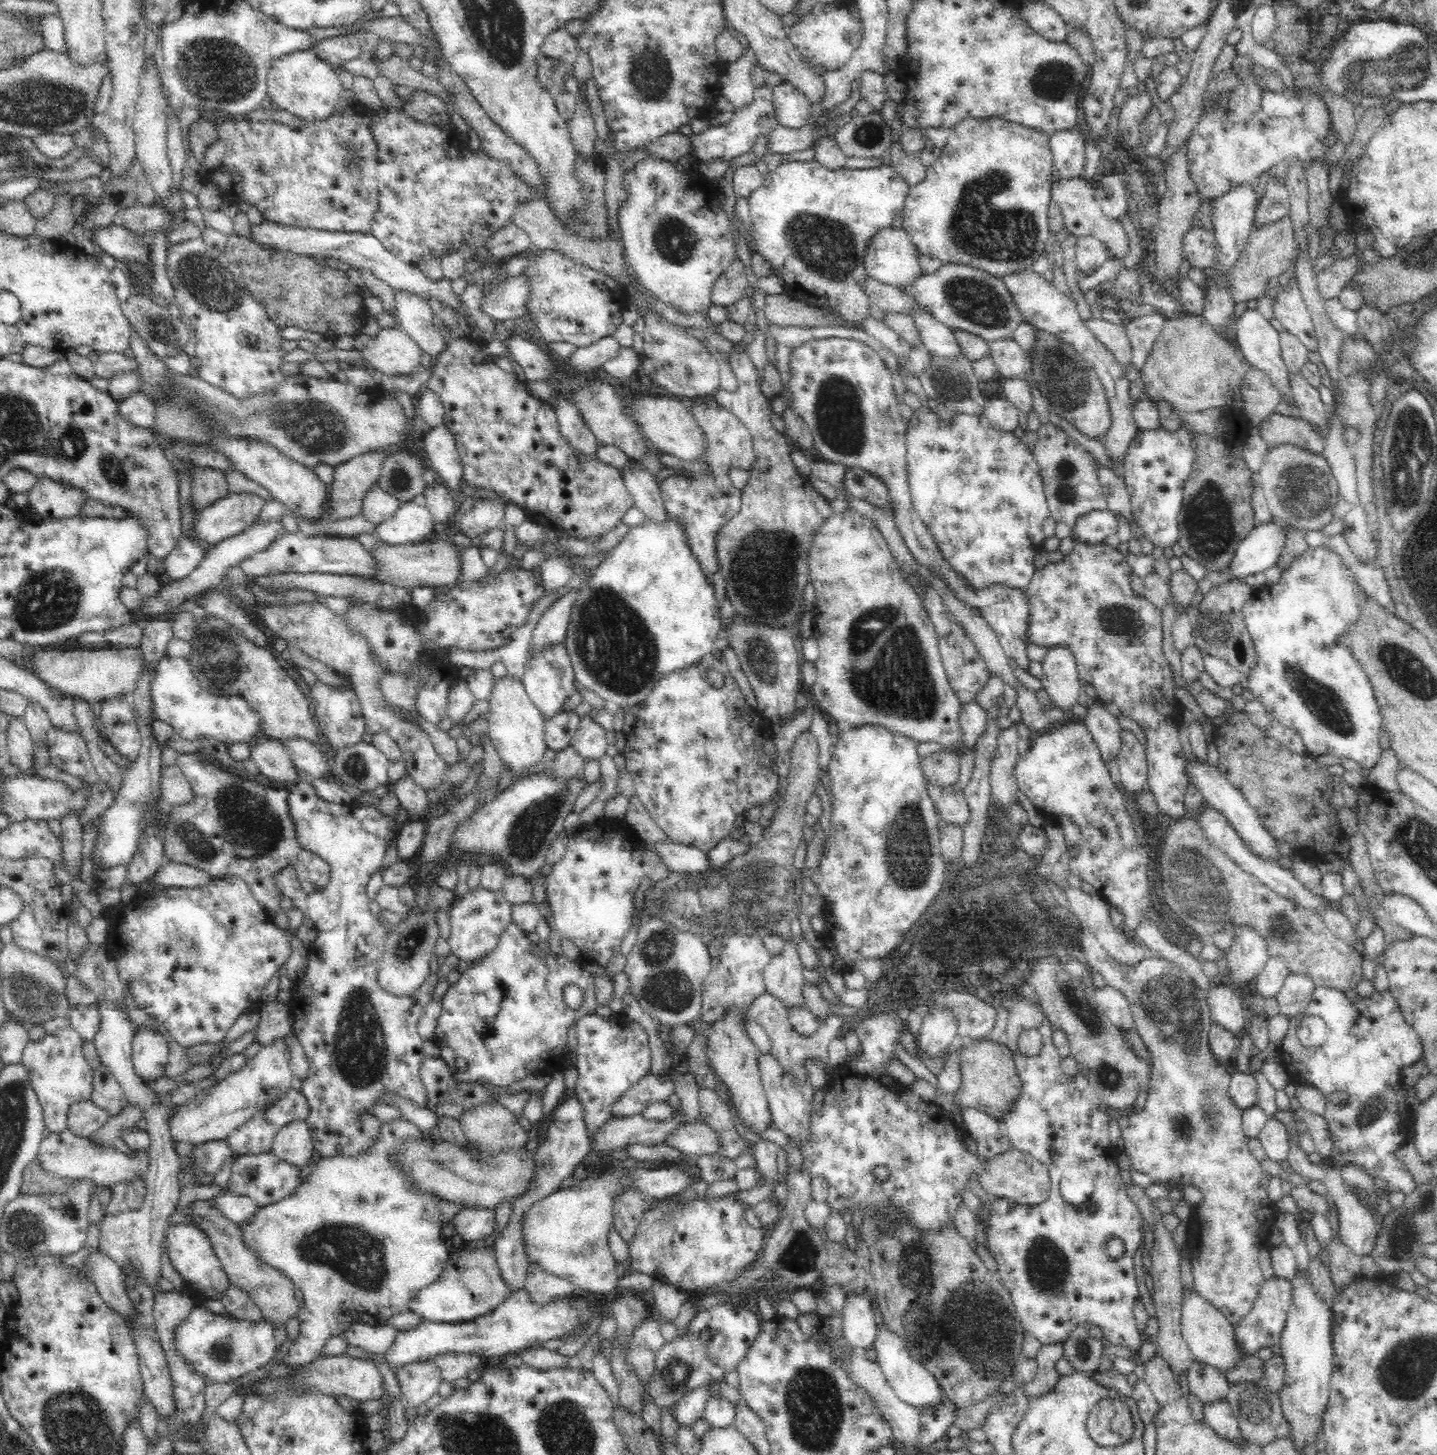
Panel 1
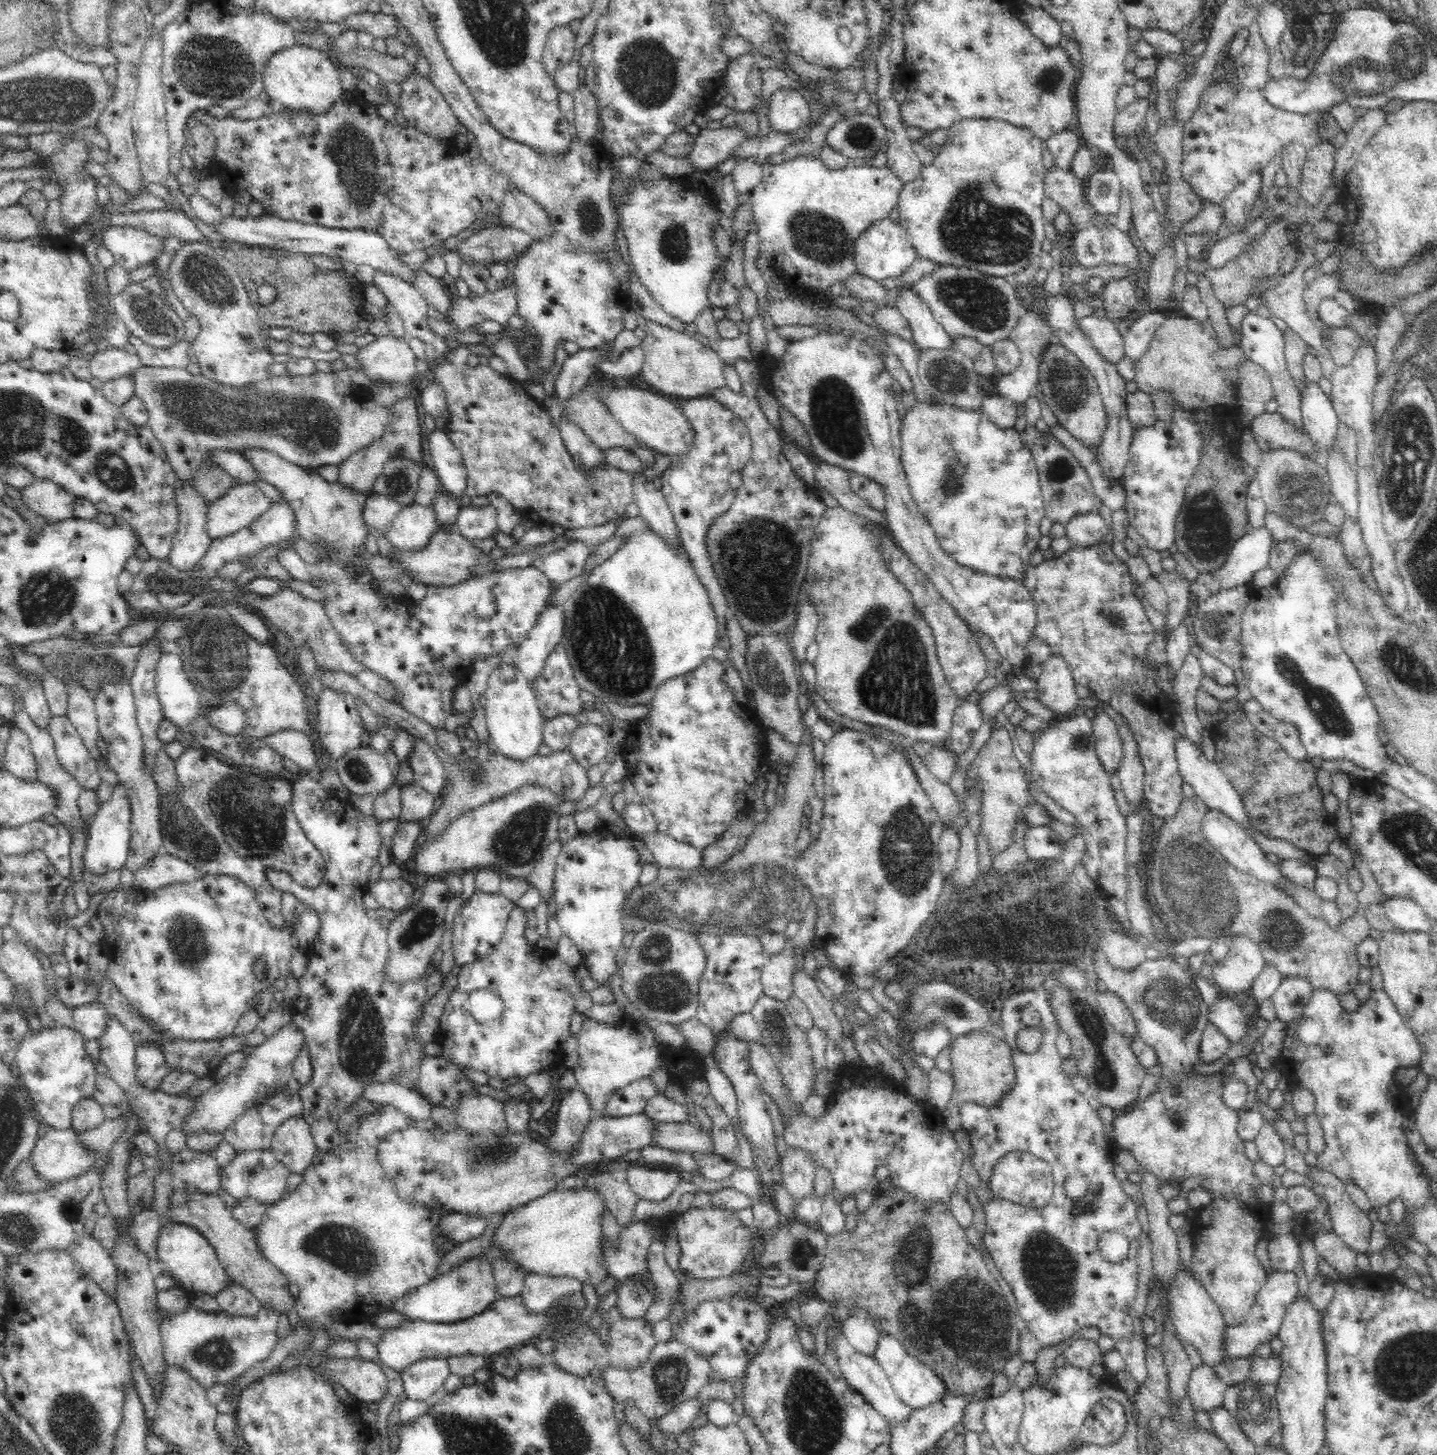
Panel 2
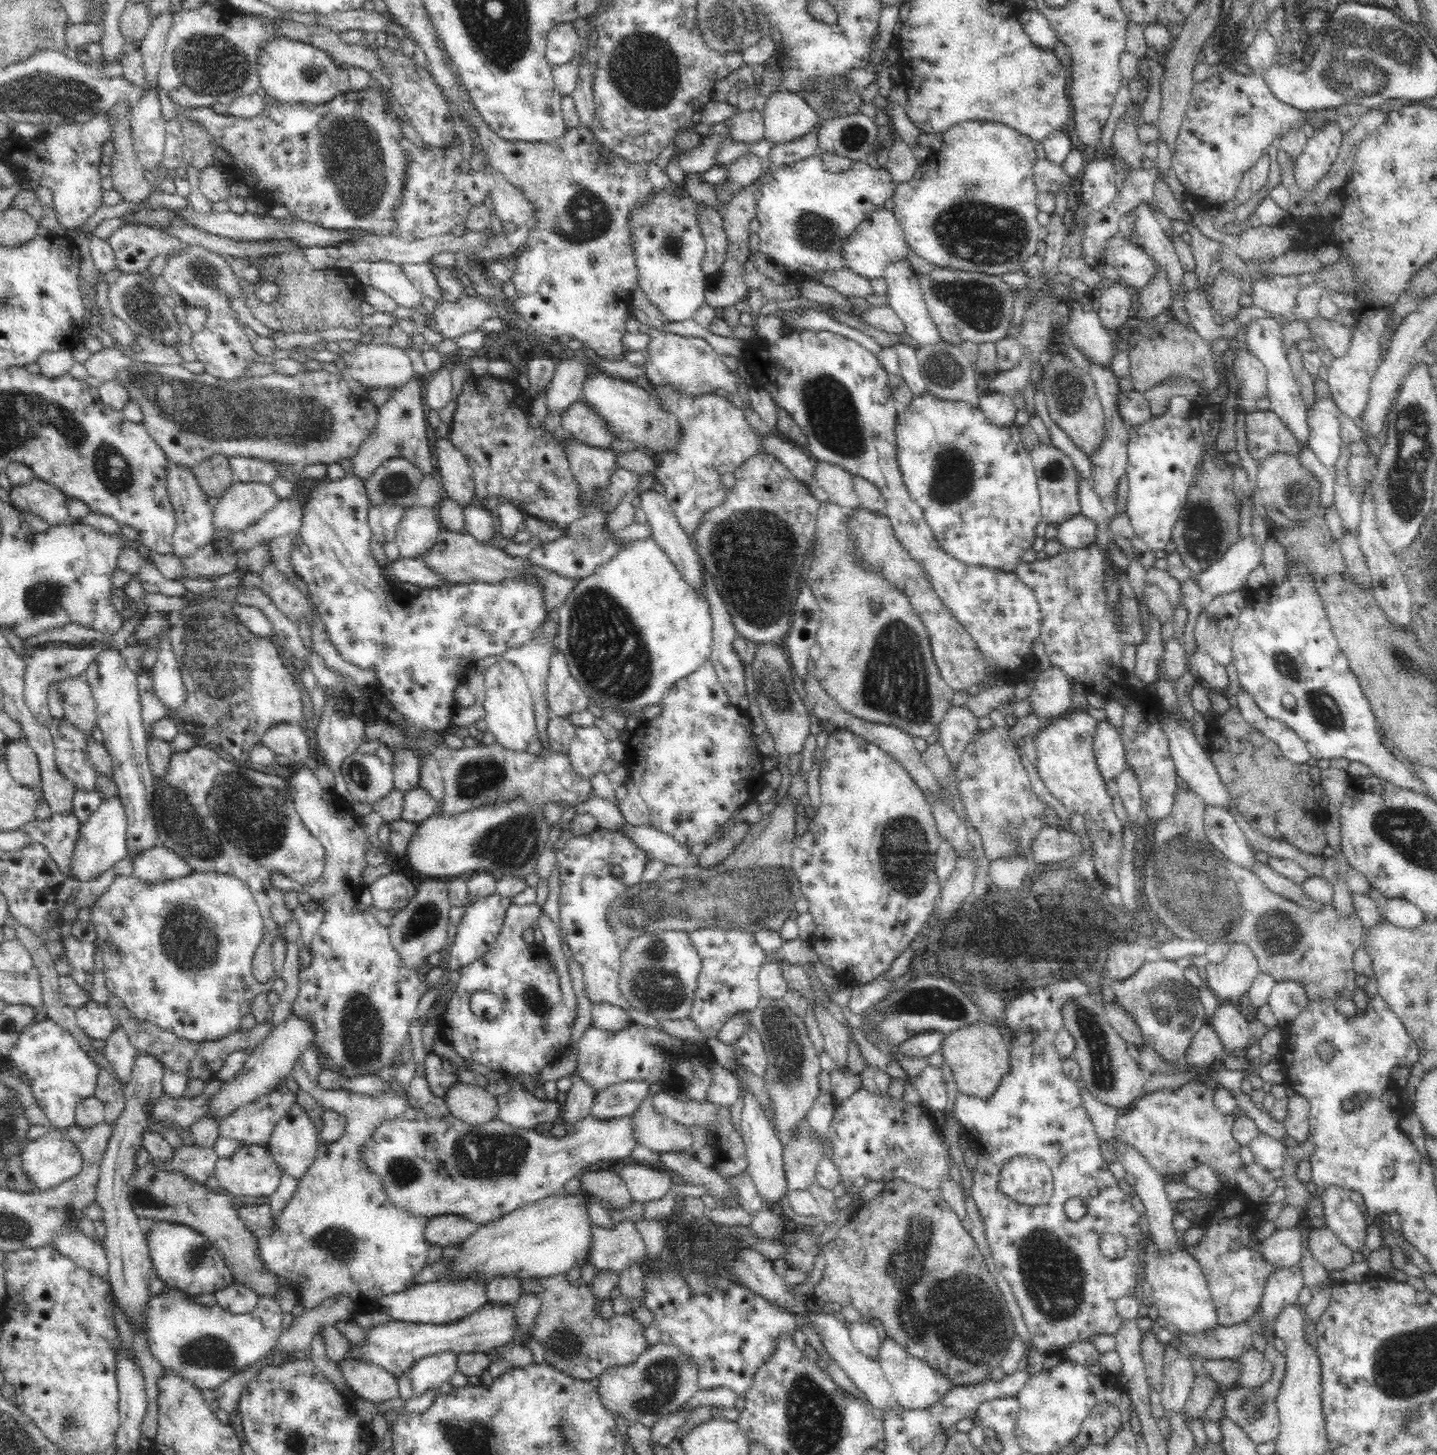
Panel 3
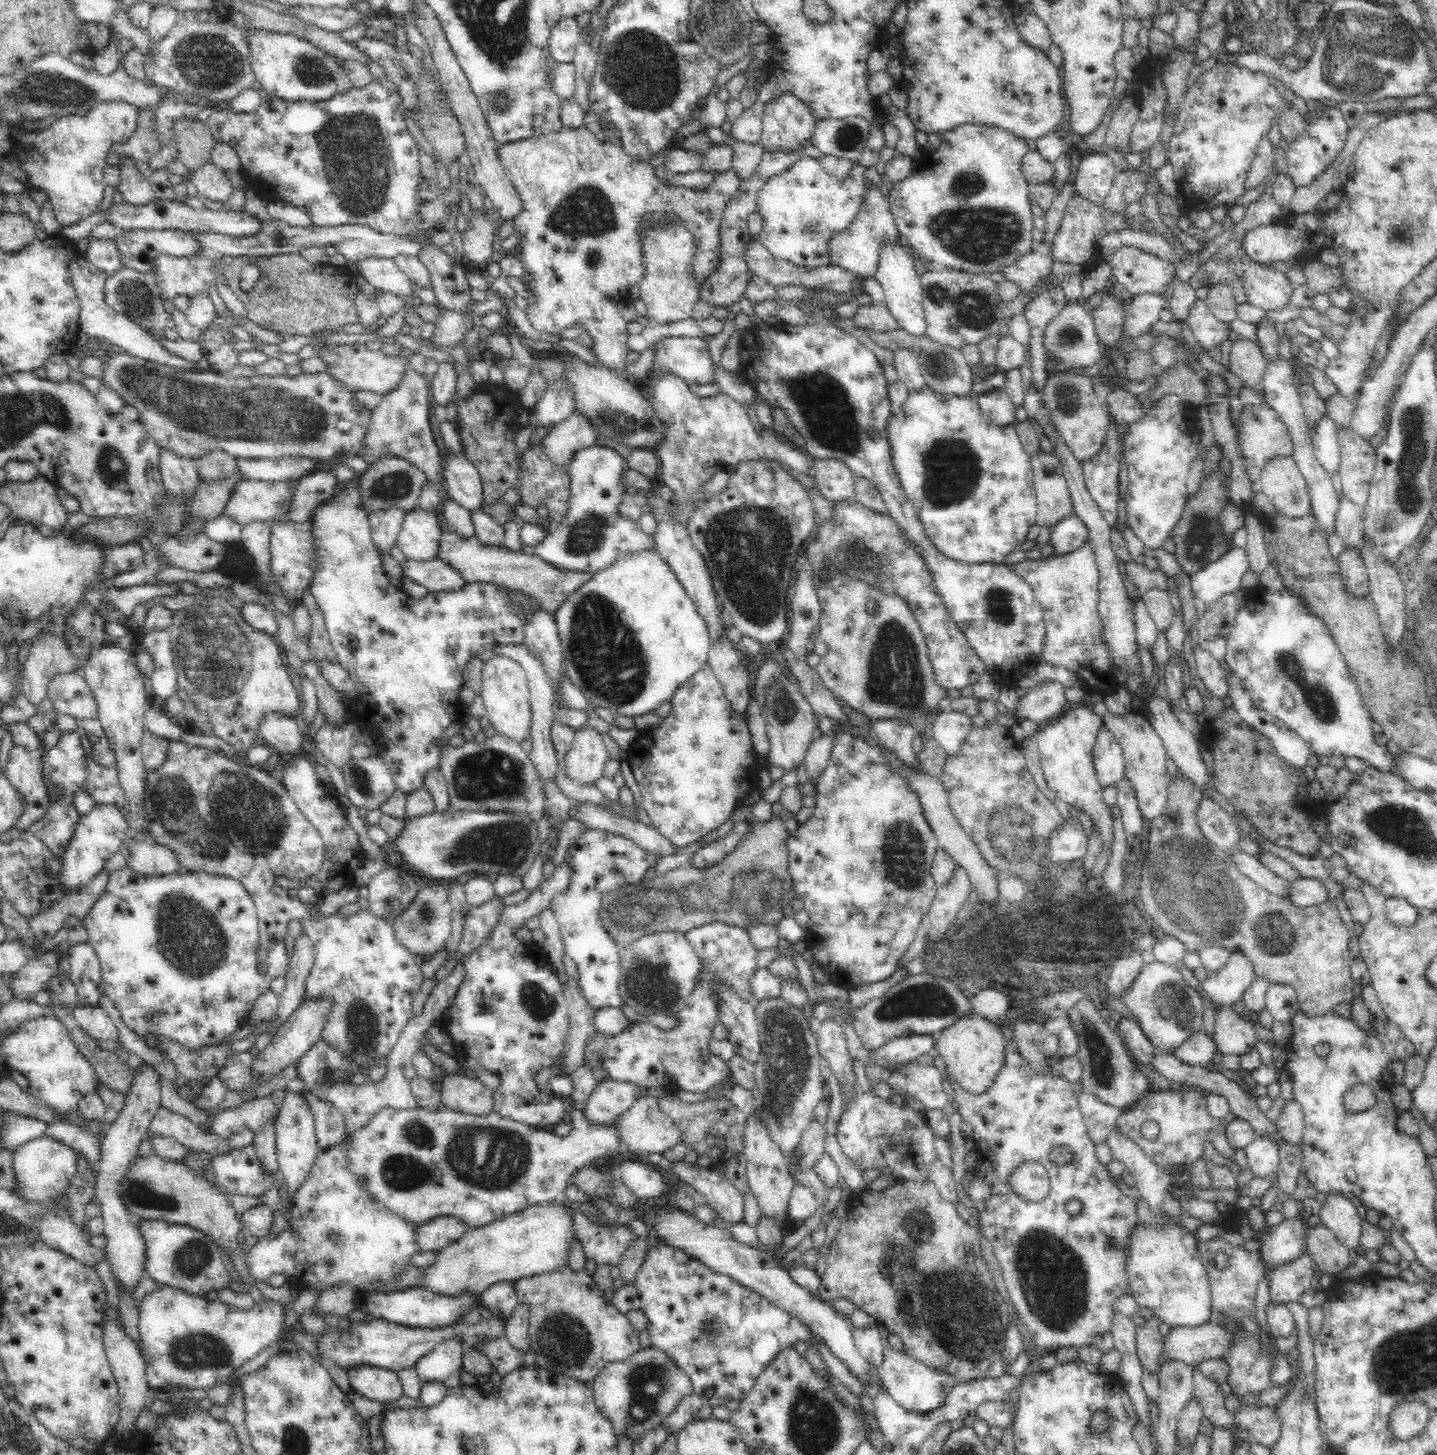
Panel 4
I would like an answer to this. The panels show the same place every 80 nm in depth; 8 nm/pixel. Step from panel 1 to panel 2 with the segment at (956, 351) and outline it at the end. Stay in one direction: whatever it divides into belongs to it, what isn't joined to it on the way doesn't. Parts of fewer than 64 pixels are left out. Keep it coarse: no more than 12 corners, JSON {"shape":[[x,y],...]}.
{"shape":[[911,284],[893,306],[913,344],[944,350],[953,343]]}

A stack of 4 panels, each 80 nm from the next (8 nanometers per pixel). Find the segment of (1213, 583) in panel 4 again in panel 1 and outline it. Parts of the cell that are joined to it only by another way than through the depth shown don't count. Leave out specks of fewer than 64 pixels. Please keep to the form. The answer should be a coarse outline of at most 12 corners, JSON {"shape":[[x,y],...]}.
{"shape":[[1270,521],[1237,544],[1226,568],[1244,580],[1271,567],[1286,531]]}

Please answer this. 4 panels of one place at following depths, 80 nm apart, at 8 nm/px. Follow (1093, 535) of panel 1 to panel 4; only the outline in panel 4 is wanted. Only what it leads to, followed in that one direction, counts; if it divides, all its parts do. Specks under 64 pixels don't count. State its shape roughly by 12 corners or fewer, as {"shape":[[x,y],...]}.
{"shape":[[1074,514],[1055,522],[1047,542],[1054,555],[1080,548],[1087,526]]}

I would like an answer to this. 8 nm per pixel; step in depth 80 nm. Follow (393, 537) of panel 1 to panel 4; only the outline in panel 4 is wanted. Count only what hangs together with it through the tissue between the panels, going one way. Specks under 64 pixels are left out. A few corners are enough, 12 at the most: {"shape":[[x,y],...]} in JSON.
{"shape":[[436,513],[405,514],[397,546],[407,559],[436,559]]}

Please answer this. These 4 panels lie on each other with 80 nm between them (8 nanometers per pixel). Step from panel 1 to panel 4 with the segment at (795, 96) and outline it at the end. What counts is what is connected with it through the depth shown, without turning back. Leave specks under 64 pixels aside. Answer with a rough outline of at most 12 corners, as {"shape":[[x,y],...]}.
{"shape":[[794,95],[765,106],[759,143],[794,154],[815,122]]}

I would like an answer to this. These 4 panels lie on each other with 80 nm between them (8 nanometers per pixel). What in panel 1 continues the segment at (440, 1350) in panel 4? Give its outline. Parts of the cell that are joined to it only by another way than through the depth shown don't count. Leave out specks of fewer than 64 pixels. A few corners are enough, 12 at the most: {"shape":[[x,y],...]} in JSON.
{"shape":[[436,1361],[393,1368],[401,1397],[422,1406],[438,1393]]}

